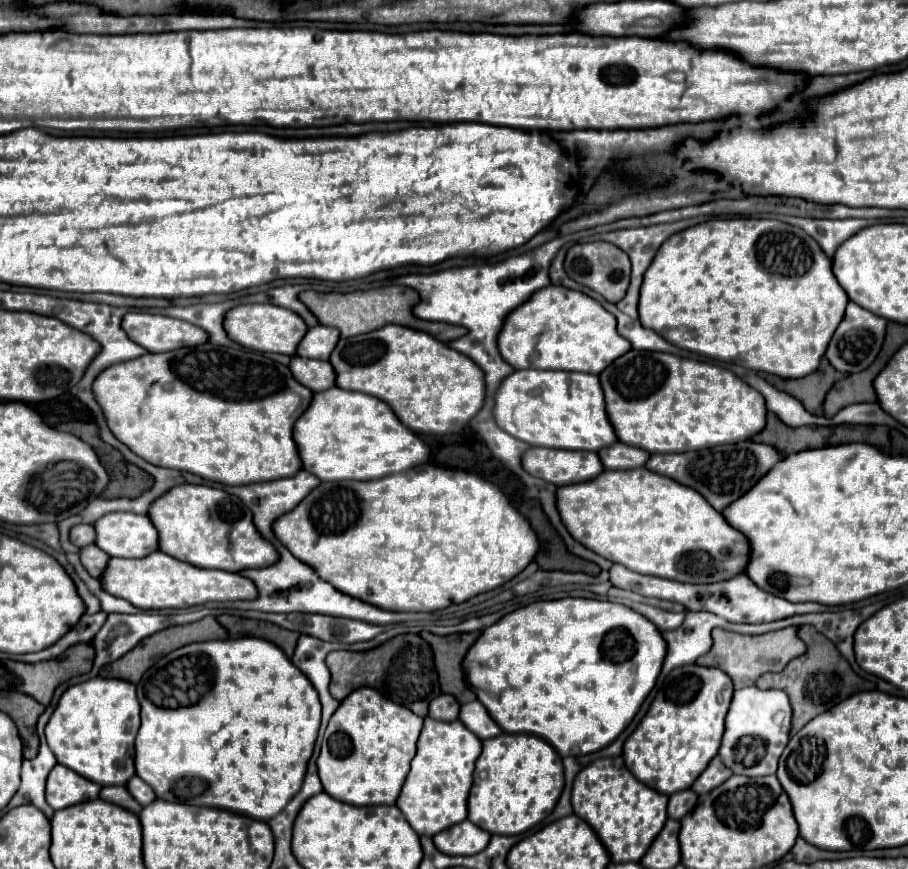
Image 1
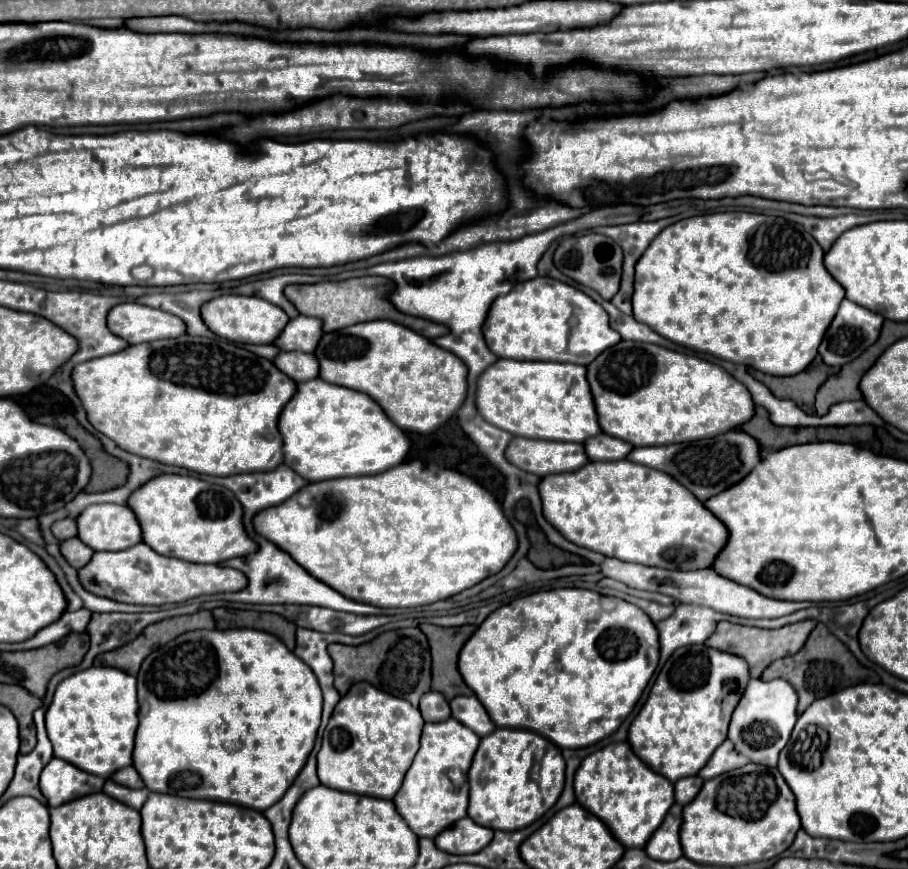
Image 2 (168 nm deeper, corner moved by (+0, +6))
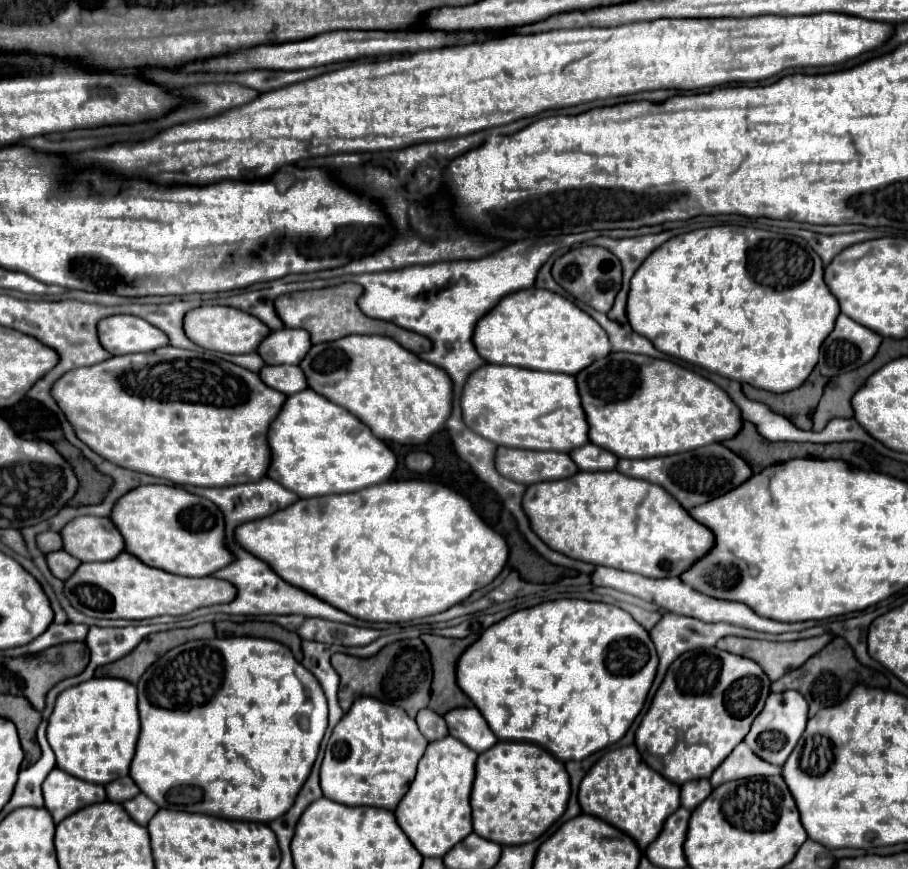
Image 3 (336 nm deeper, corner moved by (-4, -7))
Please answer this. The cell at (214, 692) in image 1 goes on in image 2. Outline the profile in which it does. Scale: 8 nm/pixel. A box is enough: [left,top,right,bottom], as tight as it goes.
[134,629,322,811]

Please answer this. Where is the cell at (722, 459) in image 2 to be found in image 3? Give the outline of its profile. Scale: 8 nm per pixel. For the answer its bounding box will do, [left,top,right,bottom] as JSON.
[616,444,752,510]

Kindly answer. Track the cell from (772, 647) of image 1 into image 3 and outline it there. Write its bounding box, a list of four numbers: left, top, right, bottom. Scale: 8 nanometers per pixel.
[716,634,834,682]

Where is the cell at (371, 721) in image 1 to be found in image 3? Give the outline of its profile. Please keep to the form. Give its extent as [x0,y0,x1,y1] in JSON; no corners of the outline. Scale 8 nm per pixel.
[320,698,428,810]

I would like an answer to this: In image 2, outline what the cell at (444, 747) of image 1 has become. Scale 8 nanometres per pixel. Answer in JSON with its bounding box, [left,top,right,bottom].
[392,719,480,837]

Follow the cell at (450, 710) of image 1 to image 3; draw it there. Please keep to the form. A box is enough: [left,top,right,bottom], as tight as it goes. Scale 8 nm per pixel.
[416,708,448,742]

